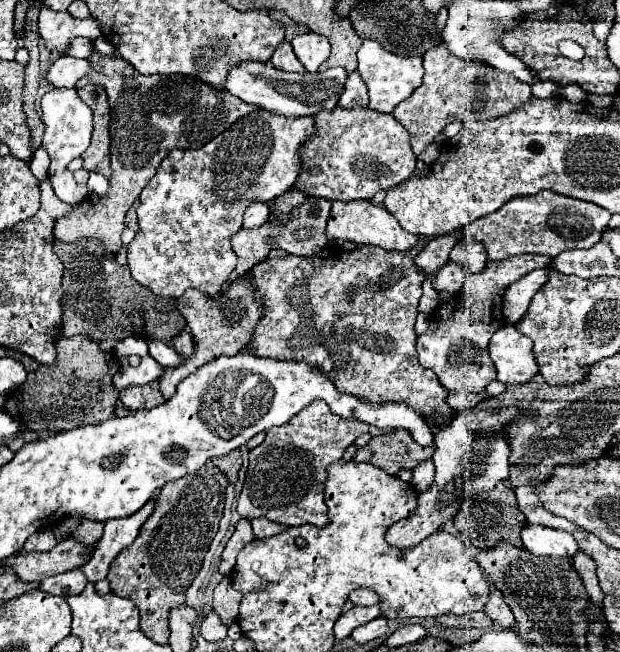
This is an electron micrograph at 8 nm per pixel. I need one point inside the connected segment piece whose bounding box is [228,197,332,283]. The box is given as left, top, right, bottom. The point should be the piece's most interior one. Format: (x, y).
(304, 234)

